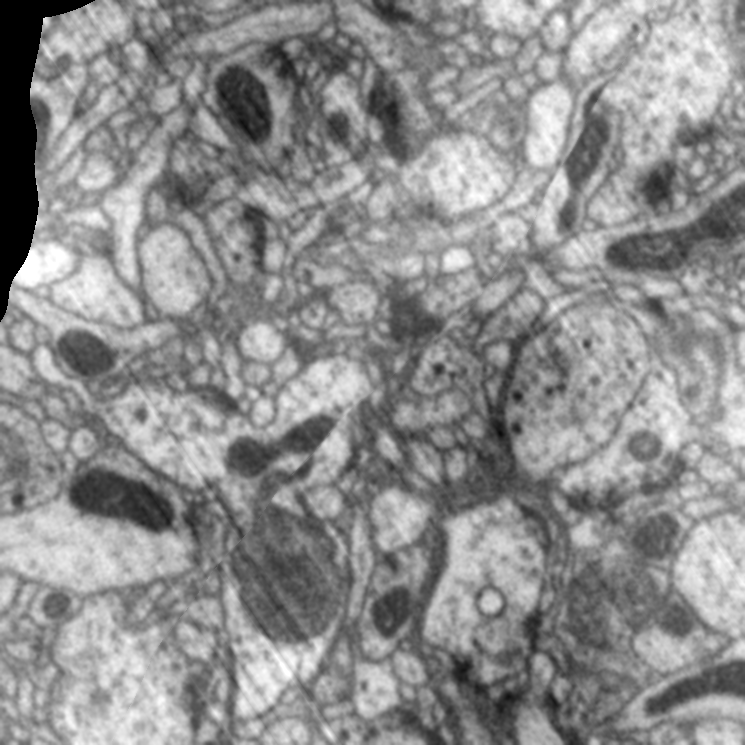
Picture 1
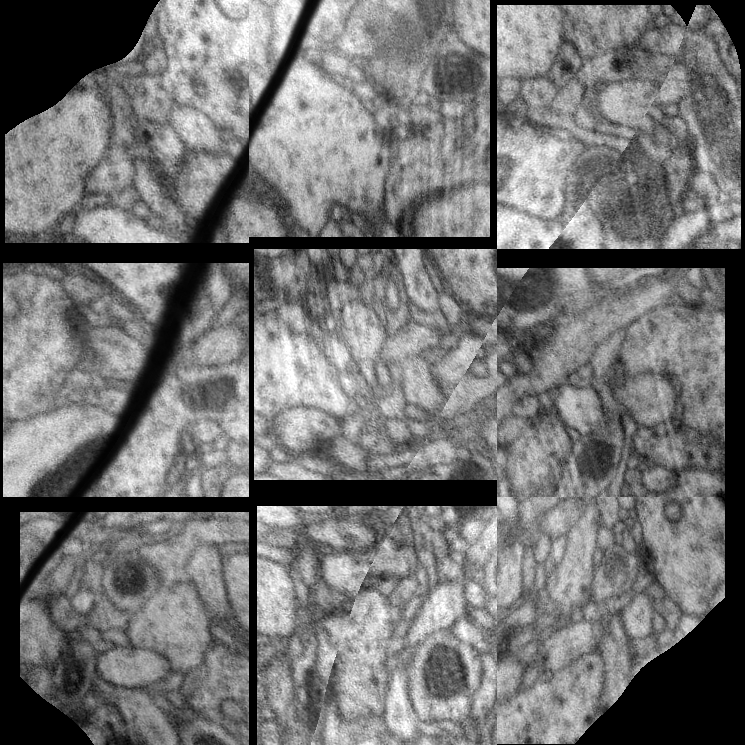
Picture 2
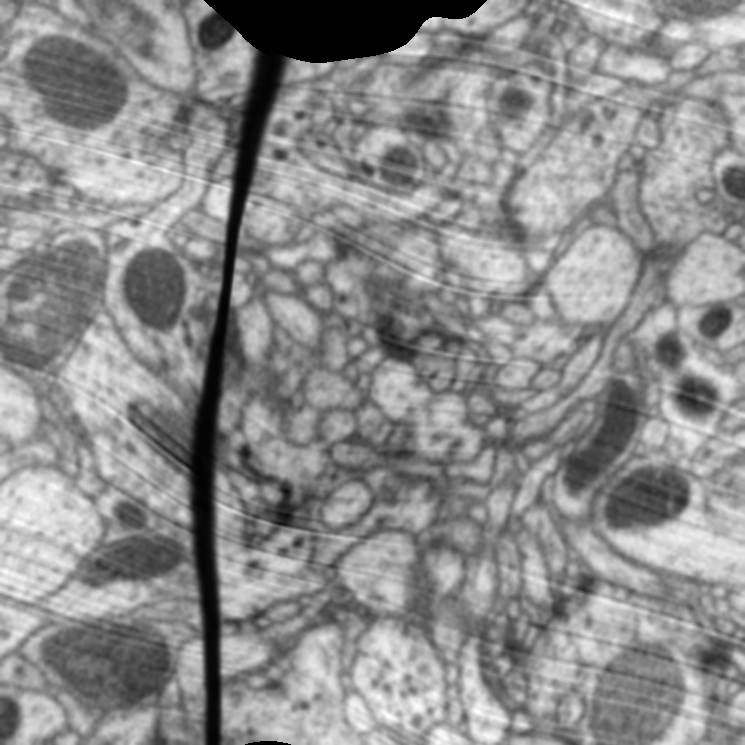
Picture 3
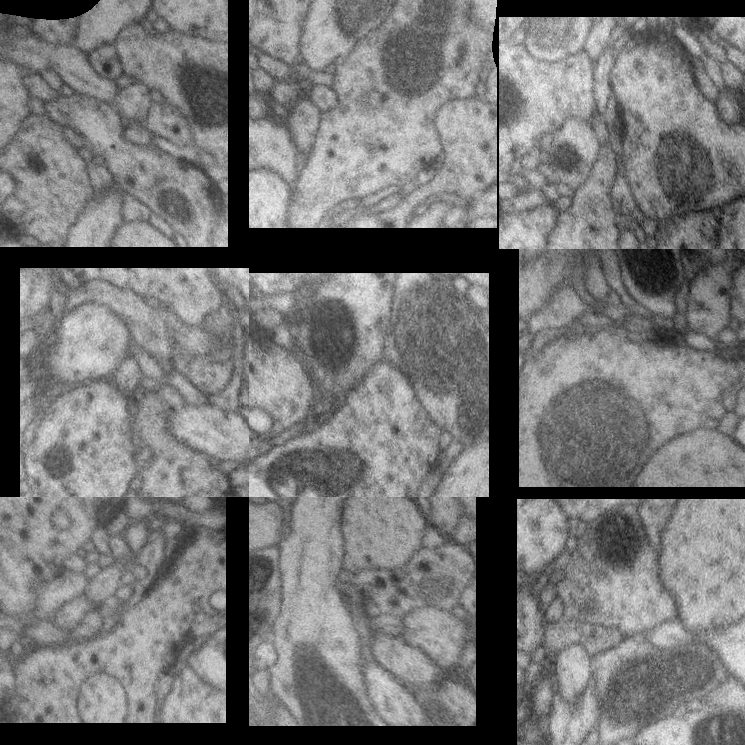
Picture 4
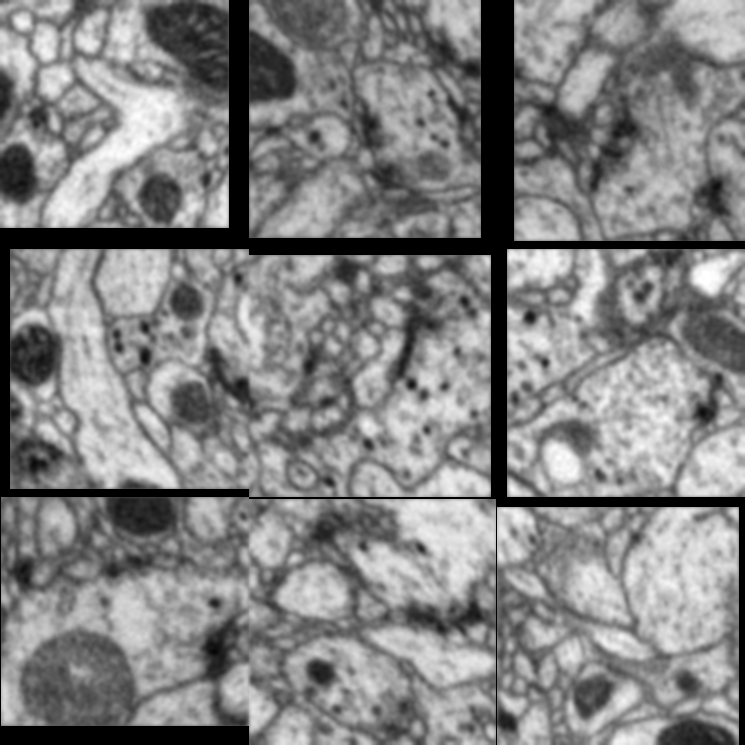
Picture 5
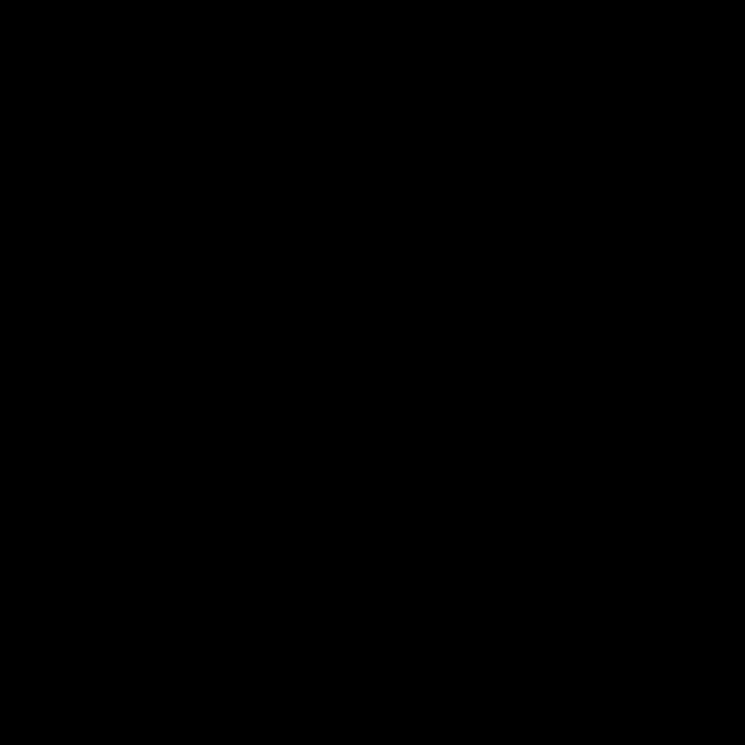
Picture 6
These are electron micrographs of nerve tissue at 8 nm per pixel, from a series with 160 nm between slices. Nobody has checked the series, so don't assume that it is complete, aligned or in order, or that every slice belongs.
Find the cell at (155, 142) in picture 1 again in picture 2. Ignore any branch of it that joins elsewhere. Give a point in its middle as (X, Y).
(203, 570)

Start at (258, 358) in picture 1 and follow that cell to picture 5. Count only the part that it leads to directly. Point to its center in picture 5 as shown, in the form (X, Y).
(181, 394)

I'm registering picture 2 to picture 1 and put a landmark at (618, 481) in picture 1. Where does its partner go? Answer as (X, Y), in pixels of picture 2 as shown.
(469, 131)

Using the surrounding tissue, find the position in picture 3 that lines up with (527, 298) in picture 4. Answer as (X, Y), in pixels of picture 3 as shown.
(707, 551)

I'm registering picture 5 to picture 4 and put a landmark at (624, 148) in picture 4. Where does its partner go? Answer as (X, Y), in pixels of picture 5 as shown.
(369, 139)

